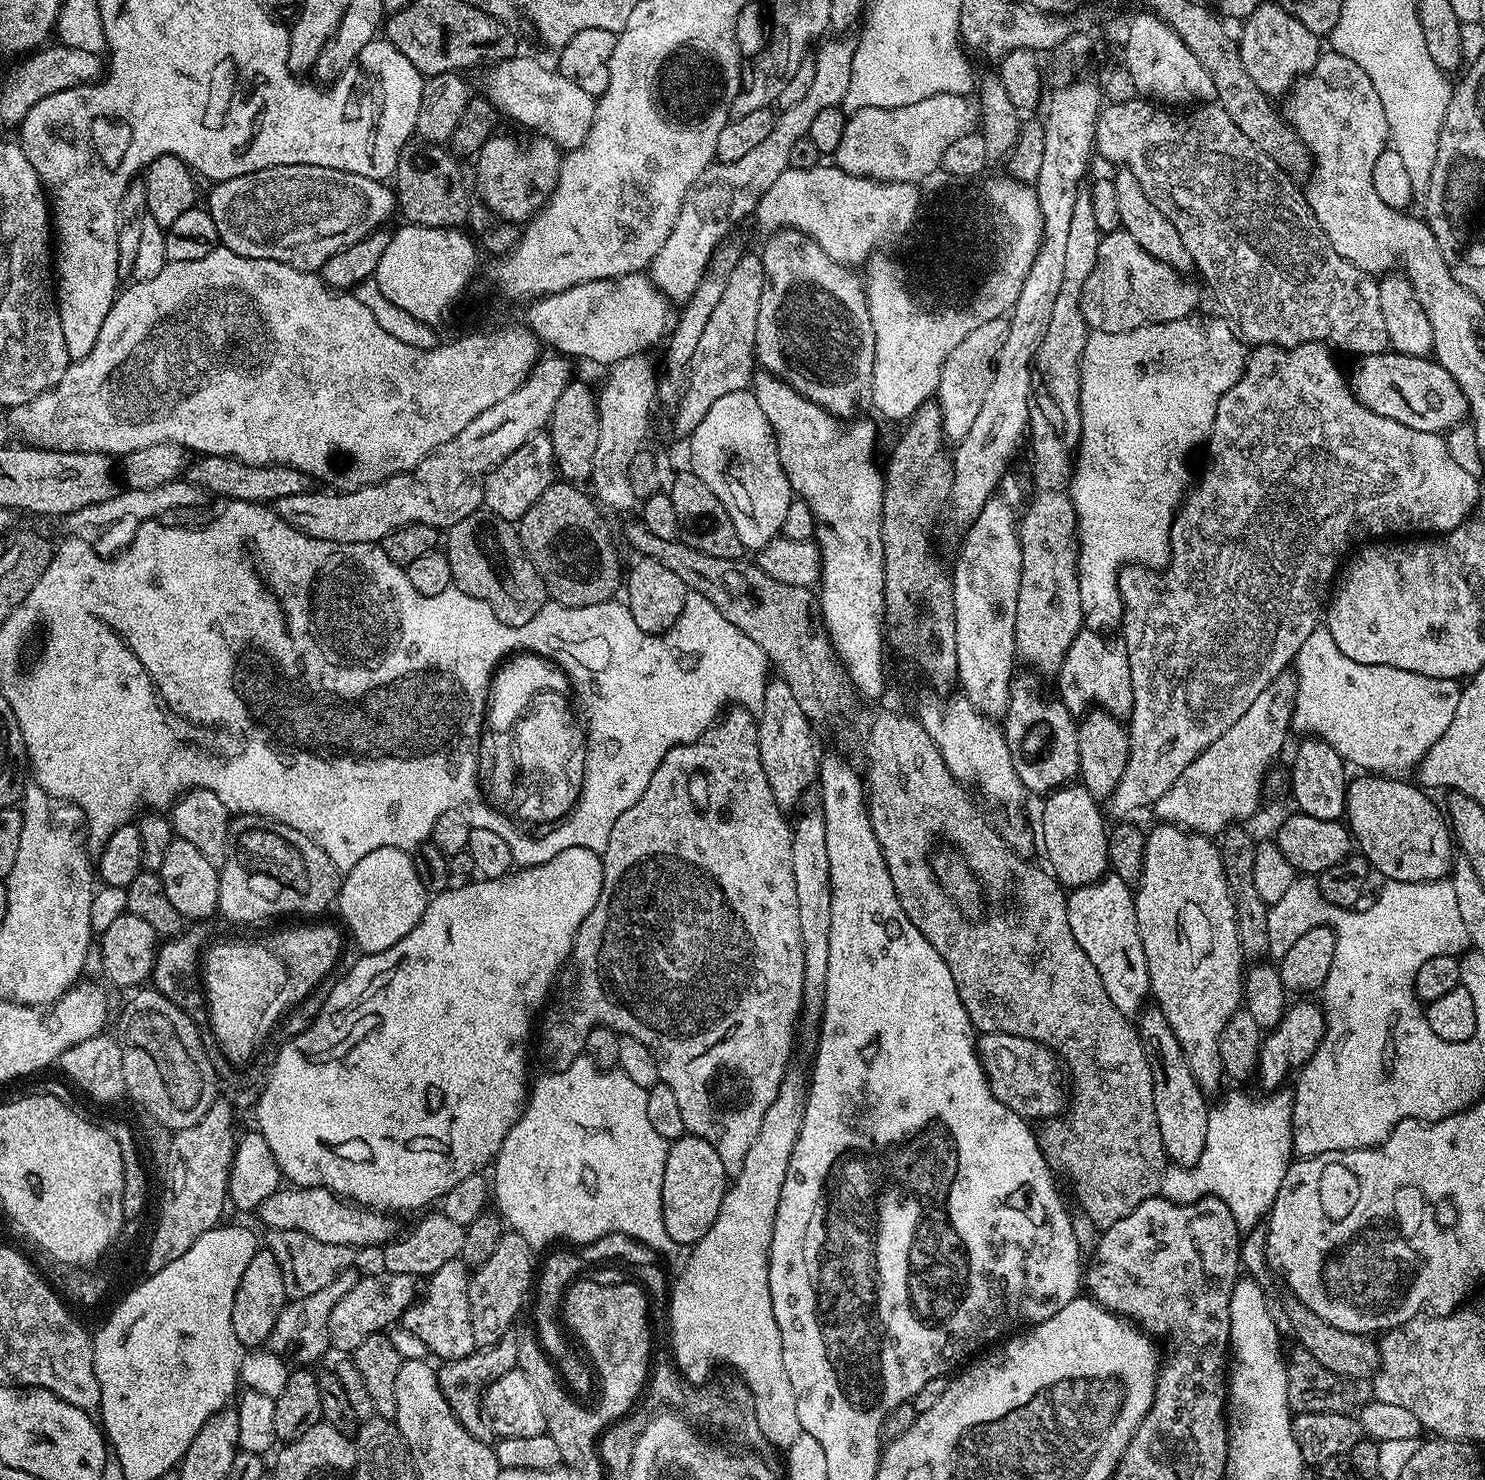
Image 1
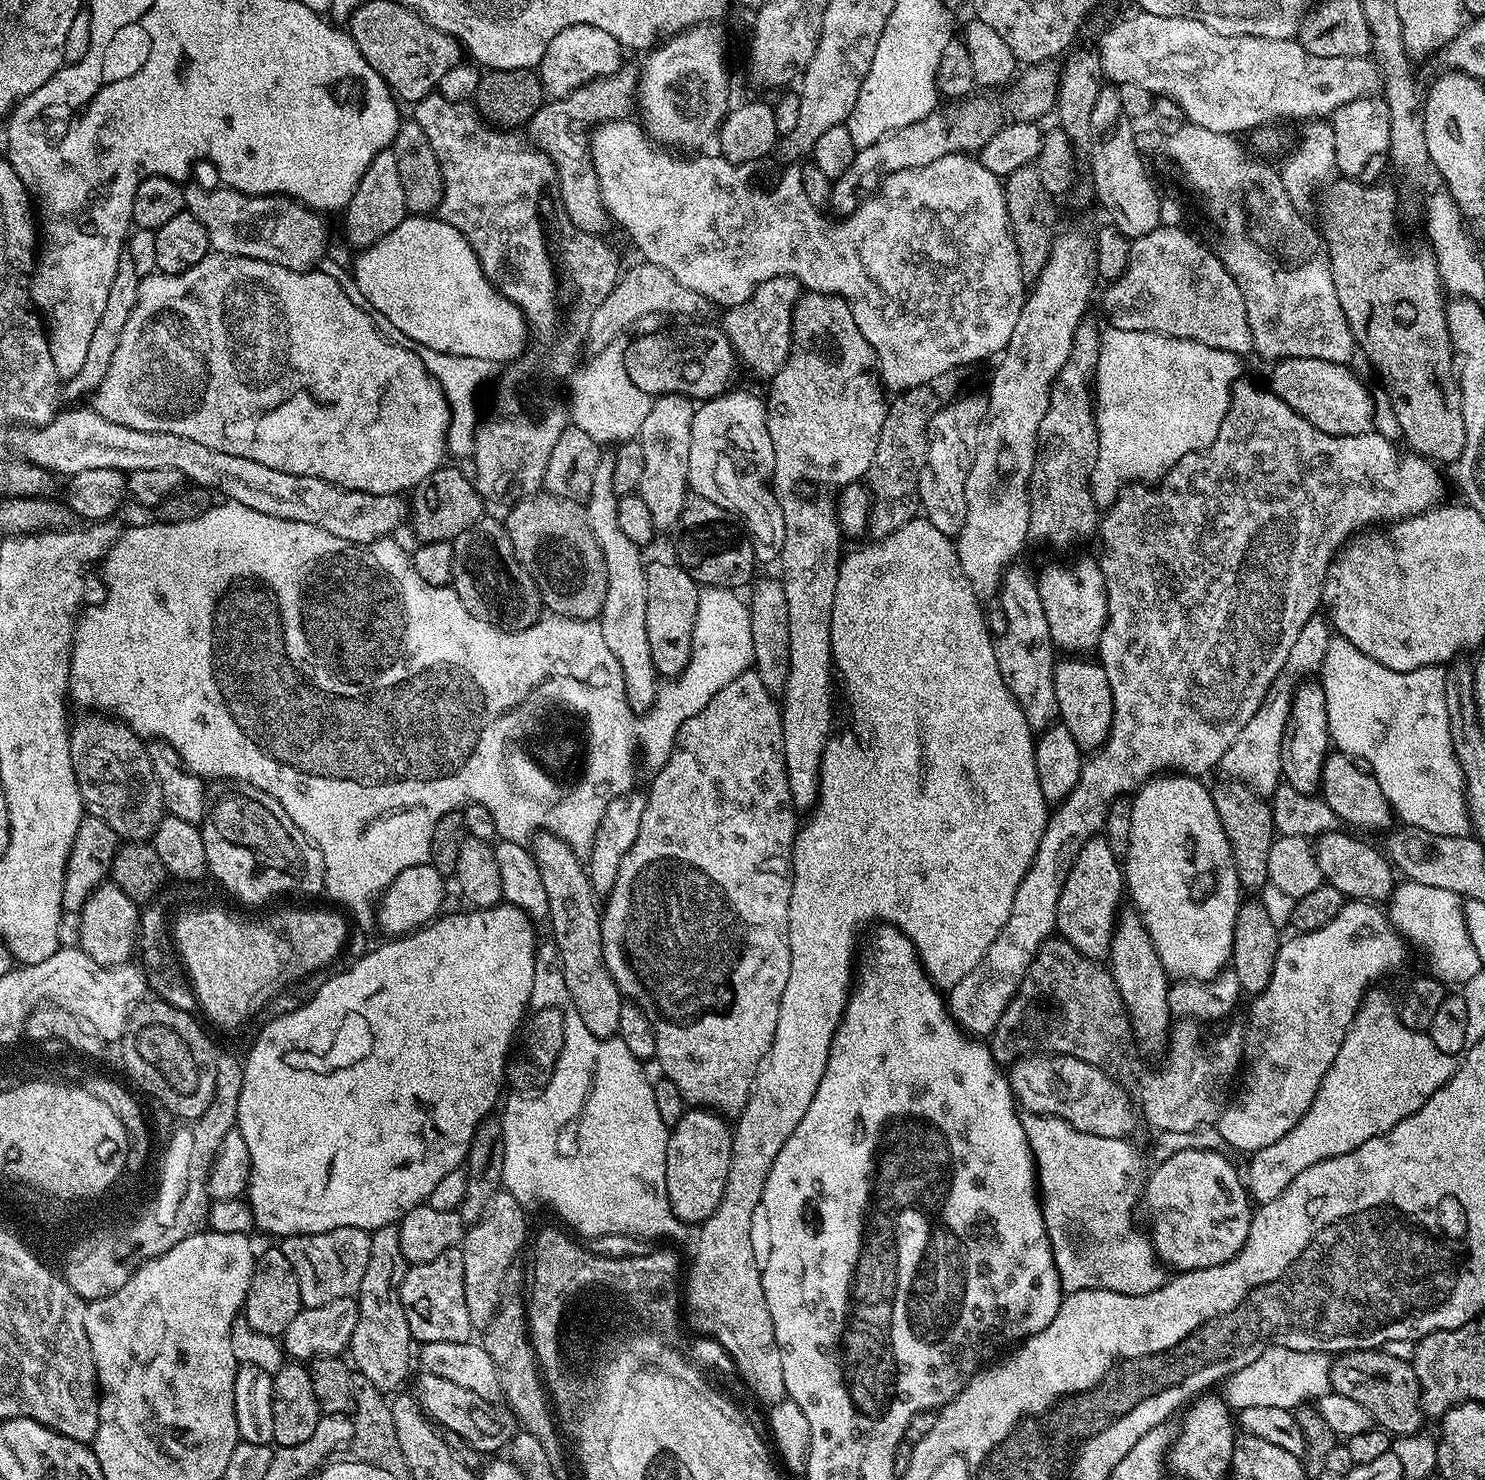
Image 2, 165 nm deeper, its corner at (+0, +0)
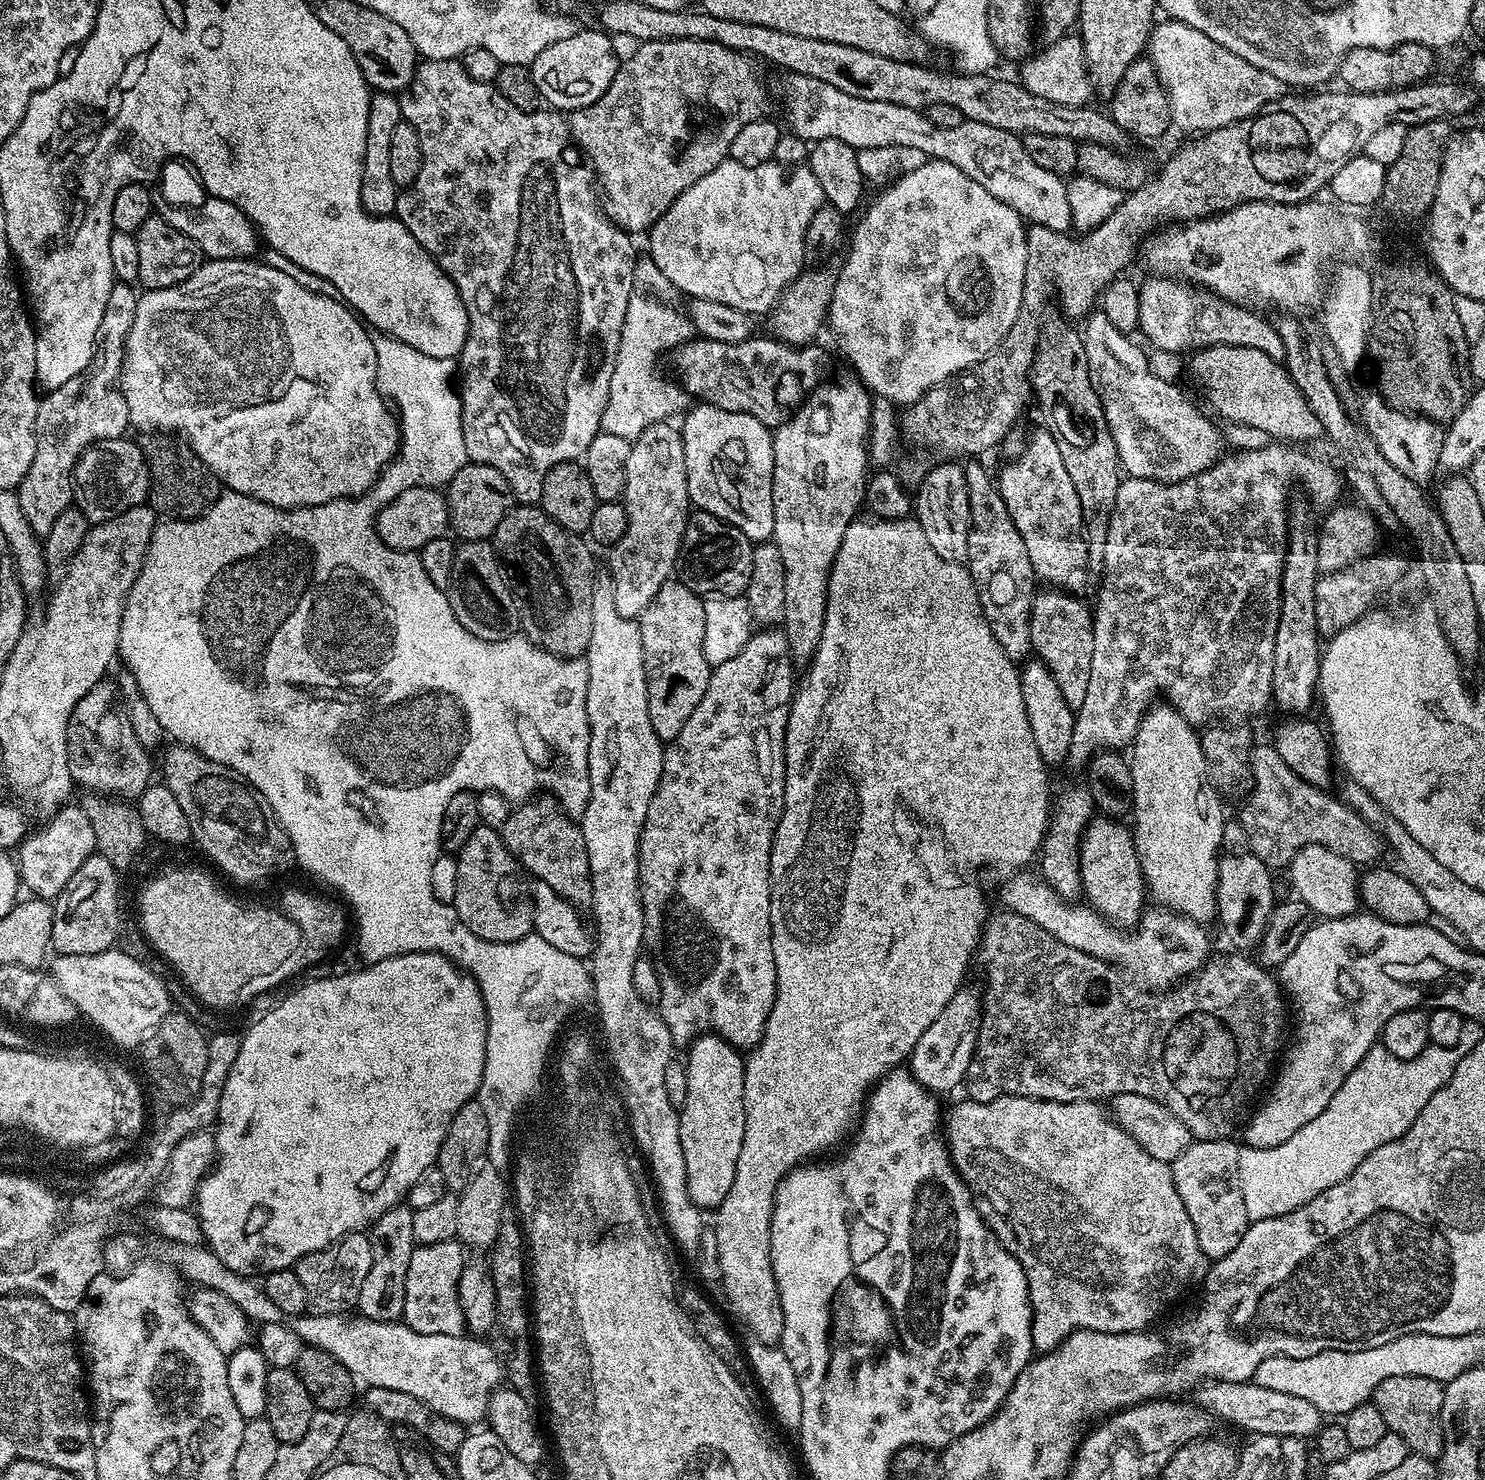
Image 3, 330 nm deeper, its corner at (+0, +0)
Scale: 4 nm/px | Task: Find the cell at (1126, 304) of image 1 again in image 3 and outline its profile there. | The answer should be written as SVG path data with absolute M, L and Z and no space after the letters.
M1150 276L1139 287L1140 332L1146 336L1155 351L1184 354L1199 351L1211 345L1250 346L1268 353L1270 358L1283 361L1283 338L1275 325L1256 312L1221 299L1207 289L1196 289L1183 281L1166 276Z

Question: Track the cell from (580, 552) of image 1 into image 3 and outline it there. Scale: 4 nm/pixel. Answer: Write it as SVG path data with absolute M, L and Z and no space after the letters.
M516 506L502 518L496 527L494 547L503 563L520 579L525 588L524 600L519 605L520 628L537 648L545 648L556 656L580 658L590 646L592 629L592 590L597 579L596 564L592 561L593 549L583 544L579 535L559 528L539 506Z

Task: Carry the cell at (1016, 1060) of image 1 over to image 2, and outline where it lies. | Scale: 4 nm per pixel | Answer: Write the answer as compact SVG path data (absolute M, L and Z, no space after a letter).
M1033 1054L1024 1056L1007 1069L1008 1085L1012 1087L1015 1103L1025 1113L1034 1116L1057 1116L1065 1120L1070 1126L1082 1130L1086 1134L1098 1134L1102 1138L1118 1138L1119 1140L1131 1137L1136 1128L1136 1116L1132 1113L1134 1104L1131 1097L1122 1089L1116 1088L1109 1073L1105 1069L1094 1066L1085 1060L1073 1056L1053 1056L1051 1054Z

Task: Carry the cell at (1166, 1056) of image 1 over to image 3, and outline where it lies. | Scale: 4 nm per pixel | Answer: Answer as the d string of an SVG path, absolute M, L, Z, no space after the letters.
M1093 815L1080 839L1080 877L1087 903L1103 920L1121 930L1135 929L1146 911L1146 885L1127 823L1111 816Z

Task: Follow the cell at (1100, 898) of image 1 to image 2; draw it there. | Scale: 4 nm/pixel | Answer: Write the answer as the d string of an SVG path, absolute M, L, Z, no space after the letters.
M1102 834L1091 836L1082 846L1062 886L1056 911L1056 932L1069 940L1087 960L1103 961L1110 950L1116 917L1122 908L1120 895L1123 897L1125 892L1124 873L1118 857L1110 850Z

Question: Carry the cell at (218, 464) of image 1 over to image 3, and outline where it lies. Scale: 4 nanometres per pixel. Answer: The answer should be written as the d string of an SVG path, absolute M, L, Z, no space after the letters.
M121 438L99 440L80 455L72 471L74 504L88 519L89 525L101 524L110 518L118 518L126 510L145 503L148 499L150 474L148 460L139 443Z

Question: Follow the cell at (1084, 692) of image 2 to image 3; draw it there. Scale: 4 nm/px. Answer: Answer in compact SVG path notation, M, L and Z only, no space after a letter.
M1059 590L1037 591L1030 614L1030 642L1032 652L1054 674L1062 698L1073 710L1086 702L1086 689L1090 686L1090 658L1094 658L1093 609L1080 601L1079 595Z

